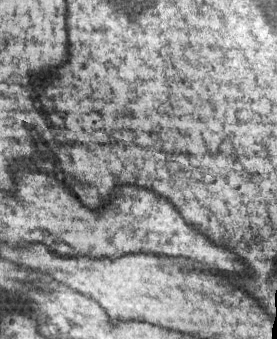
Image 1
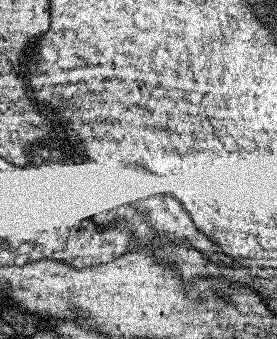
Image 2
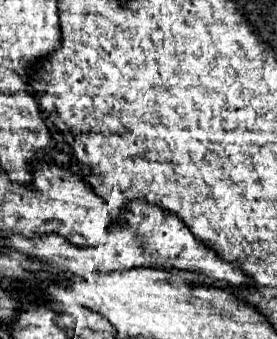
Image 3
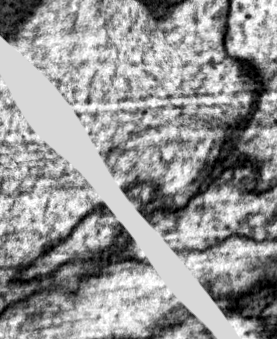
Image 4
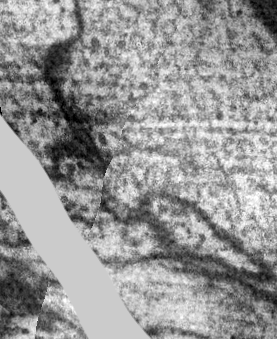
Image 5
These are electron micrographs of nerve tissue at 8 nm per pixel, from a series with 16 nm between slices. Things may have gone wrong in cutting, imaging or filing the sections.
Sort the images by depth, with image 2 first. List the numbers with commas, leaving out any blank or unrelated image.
2, 4, 5, 3, 1

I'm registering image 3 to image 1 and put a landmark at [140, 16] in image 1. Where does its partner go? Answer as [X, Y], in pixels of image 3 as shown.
[131, 1]

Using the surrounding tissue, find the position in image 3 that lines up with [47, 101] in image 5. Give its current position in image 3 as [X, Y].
[28, 114]

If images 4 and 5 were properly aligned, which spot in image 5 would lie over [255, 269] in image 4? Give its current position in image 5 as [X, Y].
[17, 269]

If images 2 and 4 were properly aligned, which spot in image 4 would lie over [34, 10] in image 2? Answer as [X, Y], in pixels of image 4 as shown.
[242, 35]

